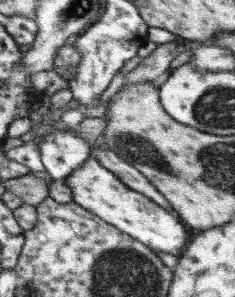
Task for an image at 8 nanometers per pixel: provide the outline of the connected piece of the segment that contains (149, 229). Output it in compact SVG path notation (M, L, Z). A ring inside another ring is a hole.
M90 155L82 166L63 180L72 191L75 203L120 229L124 234L144 243L153 252L179 255L185 249L187 232L184 223L178 218L178 213L167 211L142 193L129 189L112 171L103 167L95 156Z

